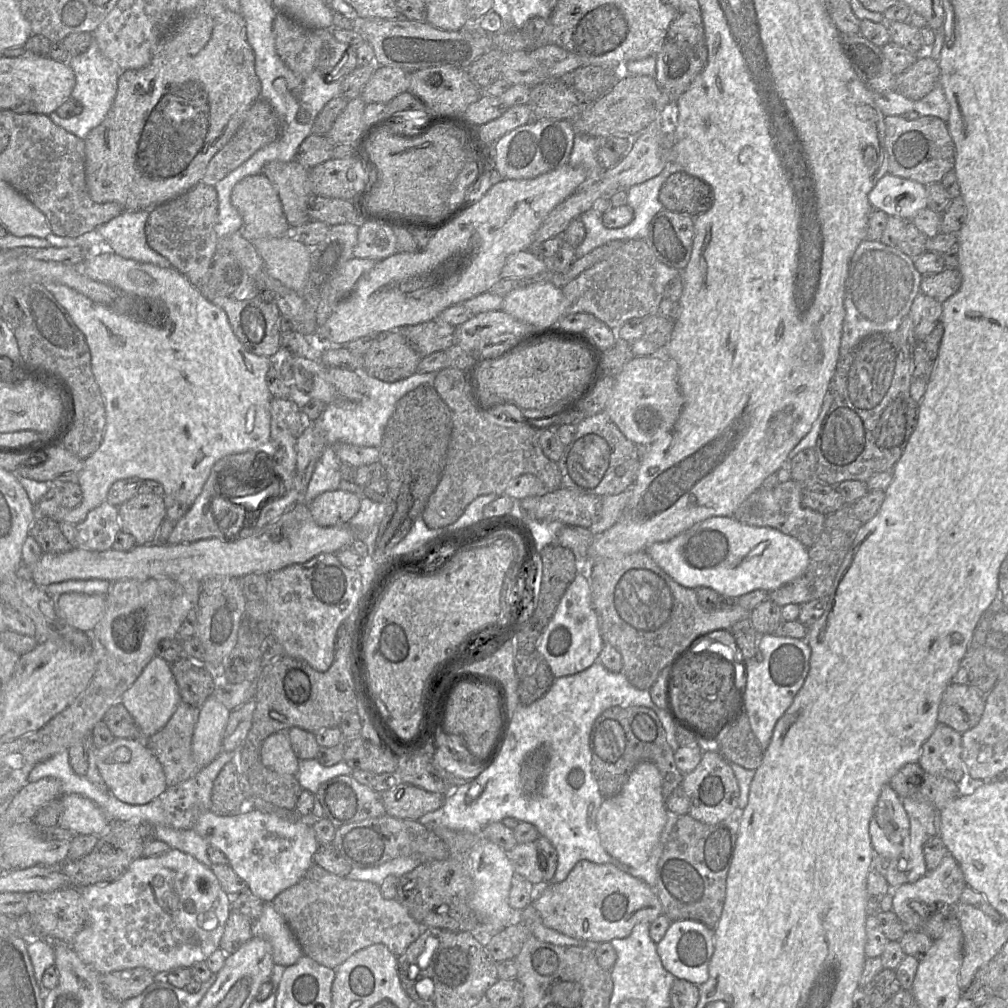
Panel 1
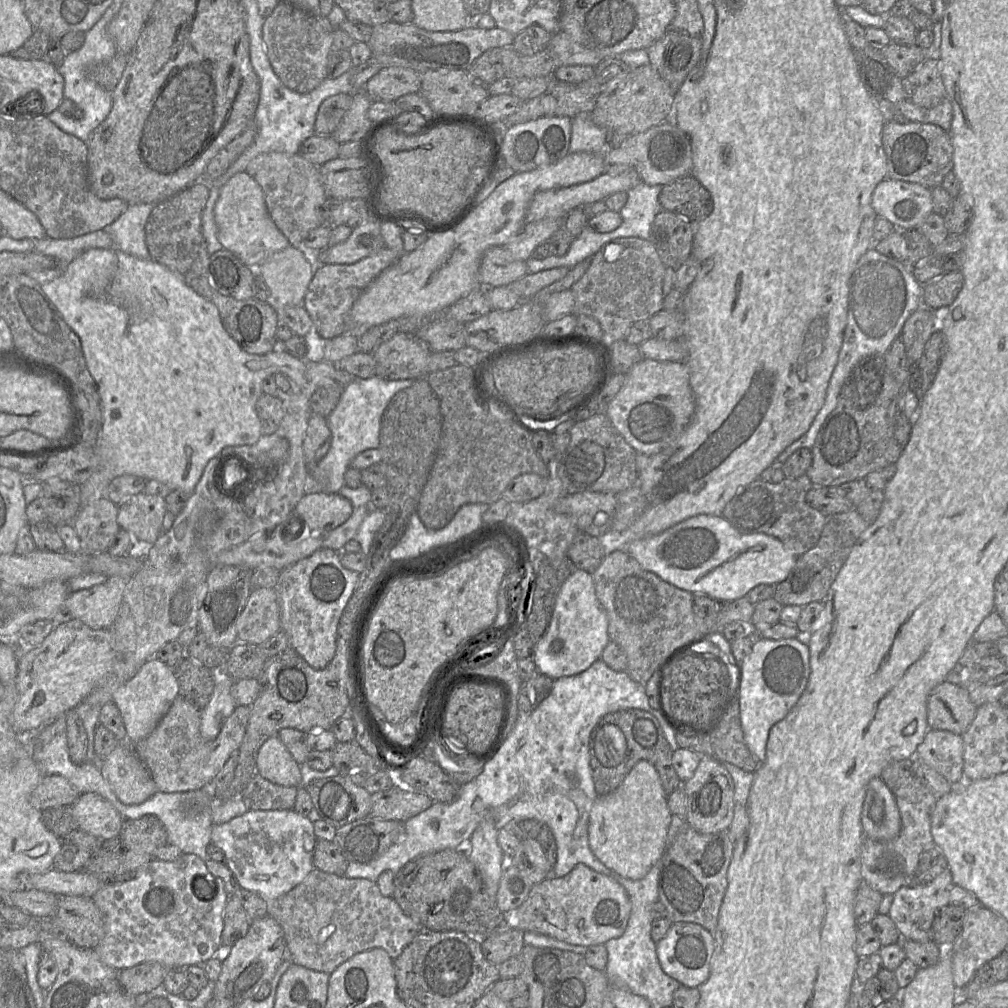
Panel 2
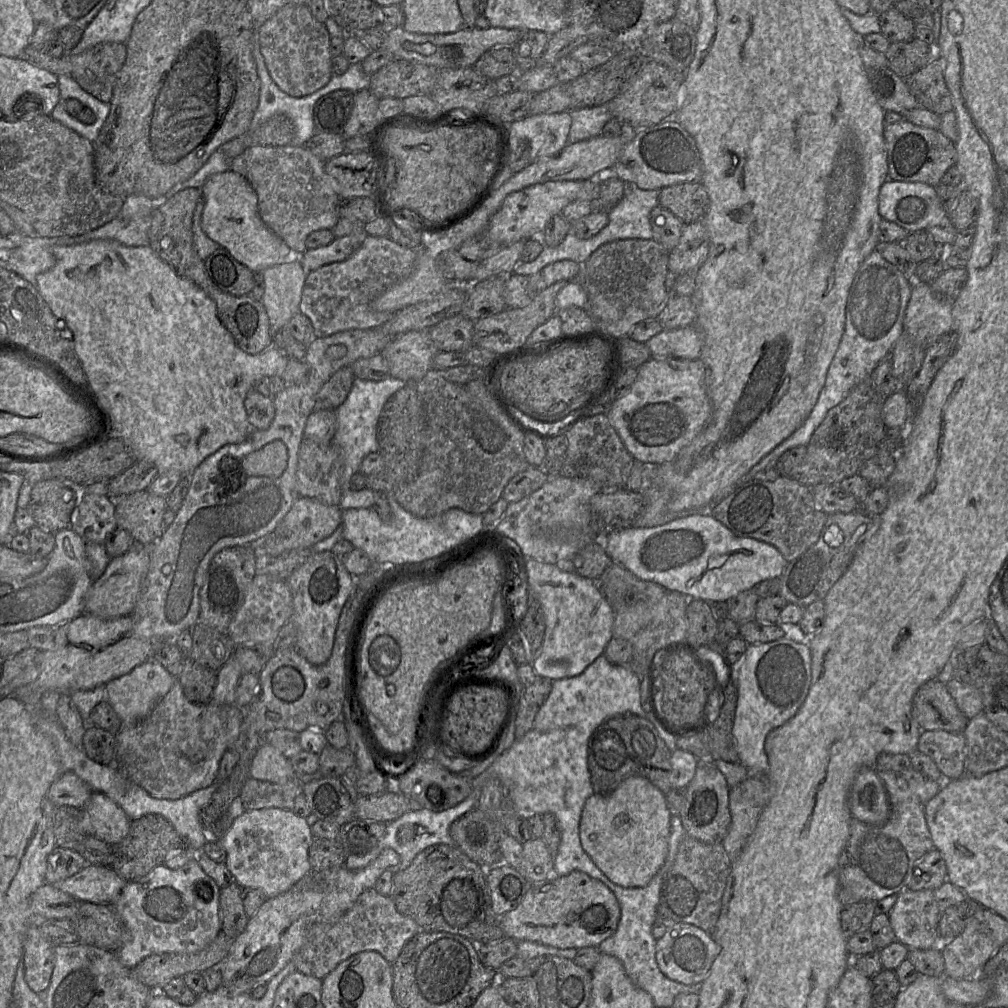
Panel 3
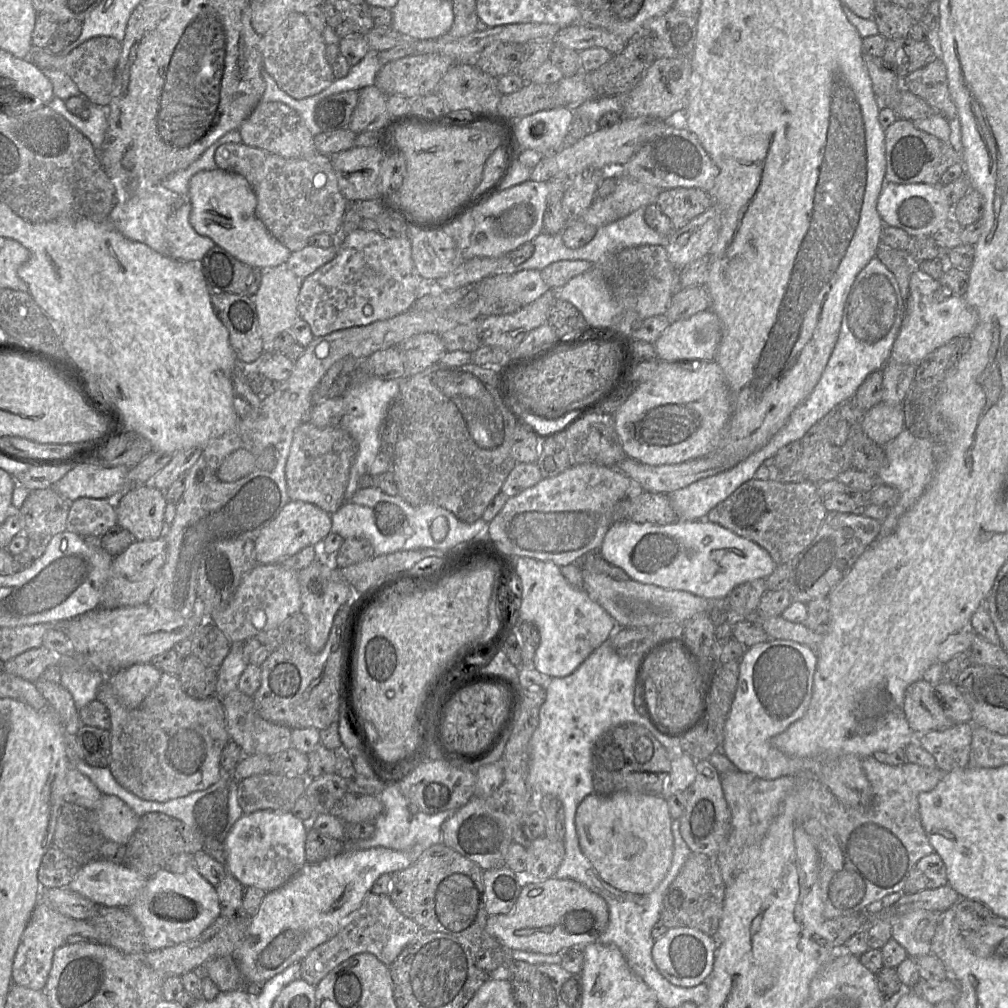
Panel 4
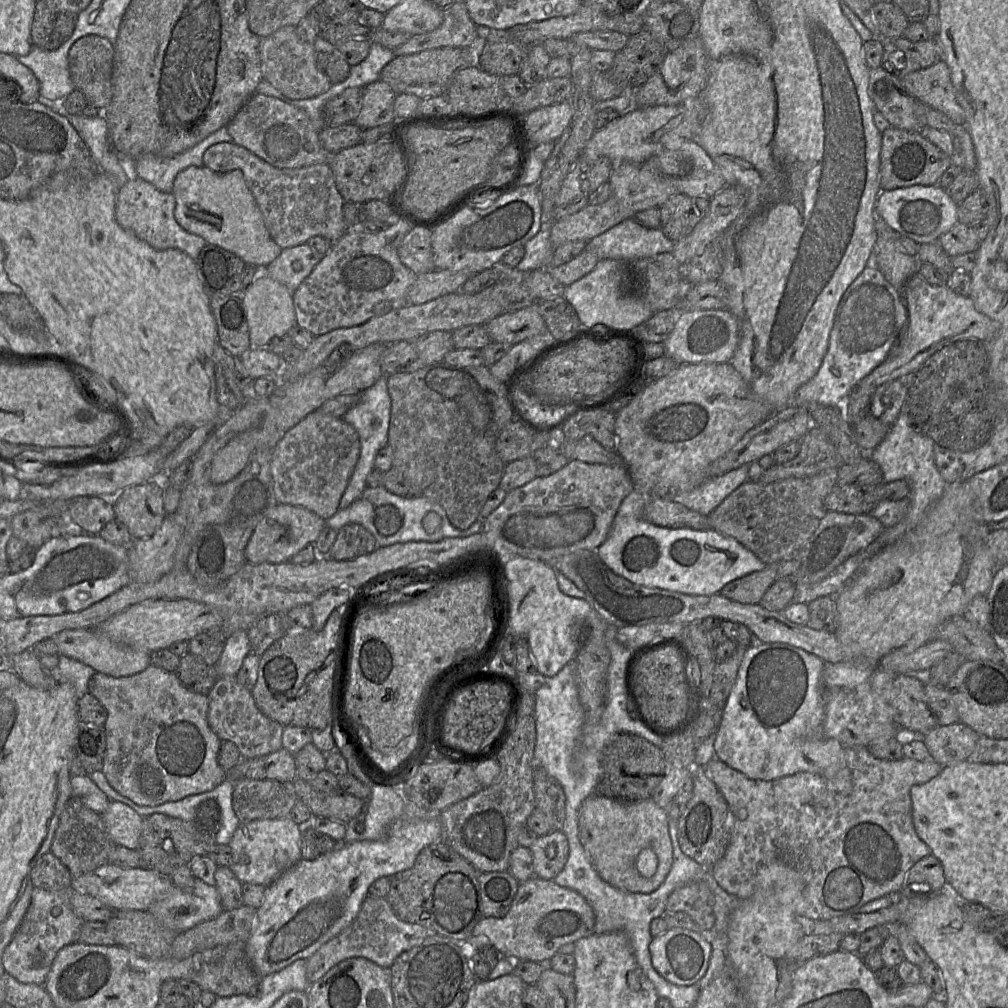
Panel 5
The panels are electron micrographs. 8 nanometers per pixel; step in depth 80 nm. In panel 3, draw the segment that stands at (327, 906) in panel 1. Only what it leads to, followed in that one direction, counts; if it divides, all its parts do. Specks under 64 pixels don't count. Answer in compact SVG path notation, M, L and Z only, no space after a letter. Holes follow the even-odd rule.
M370 888L360 894L351 909L336 923L313 925L307 941L292 962L300 973L321 980L338 964L363 951L376 951L393 964L407 942L420 931L420 926L412 918L397 910L390 896L383 896Z

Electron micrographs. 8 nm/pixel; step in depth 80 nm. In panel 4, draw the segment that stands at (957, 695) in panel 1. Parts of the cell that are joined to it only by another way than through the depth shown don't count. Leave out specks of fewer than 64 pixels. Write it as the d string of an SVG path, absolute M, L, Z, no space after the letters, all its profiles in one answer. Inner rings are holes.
M923 679L912 683L906 689L904 711L916 735L945 730L955 725L942 704L935 686Z

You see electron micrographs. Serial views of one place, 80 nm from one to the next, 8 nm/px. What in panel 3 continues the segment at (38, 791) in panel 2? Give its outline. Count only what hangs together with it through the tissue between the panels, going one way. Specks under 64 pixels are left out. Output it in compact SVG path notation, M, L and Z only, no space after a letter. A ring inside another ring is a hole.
M63 771L48 791L49 800L56 806L84 808L93 790L75 773Z

